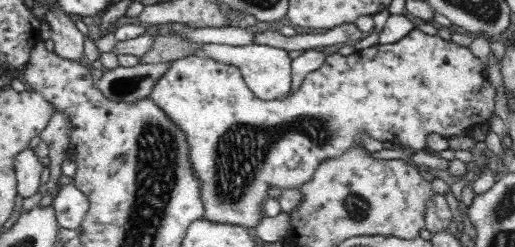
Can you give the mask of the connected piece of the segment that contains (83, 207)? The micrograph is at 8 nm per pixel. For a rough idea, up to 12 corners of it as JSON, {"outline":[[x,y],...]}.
{"outline":[[74,185],[60,186],[53,202],[60,228],[77,230],[90,198]]}

